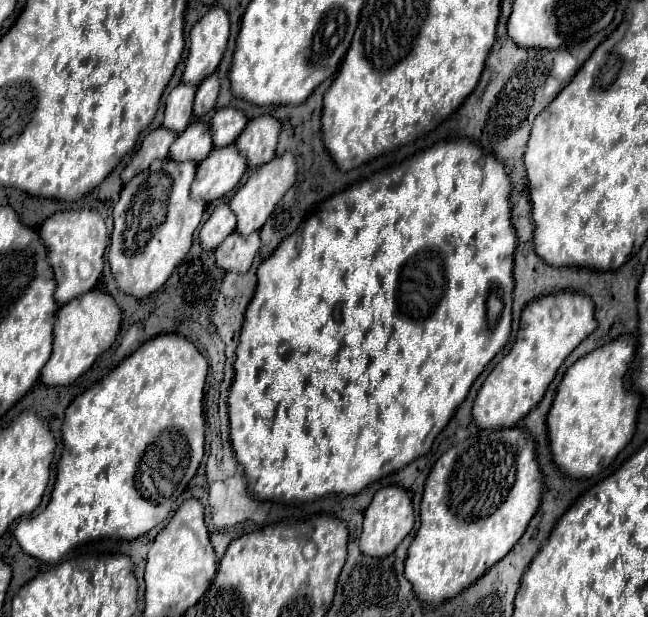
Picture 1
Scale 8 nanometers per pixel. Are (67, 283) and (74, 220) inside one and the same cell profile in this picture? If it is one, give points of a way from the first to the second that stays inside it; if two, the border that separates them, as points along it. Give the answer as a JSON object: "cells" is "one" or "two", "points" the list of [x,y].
{"cells":"one","points":[[72,253]]}

